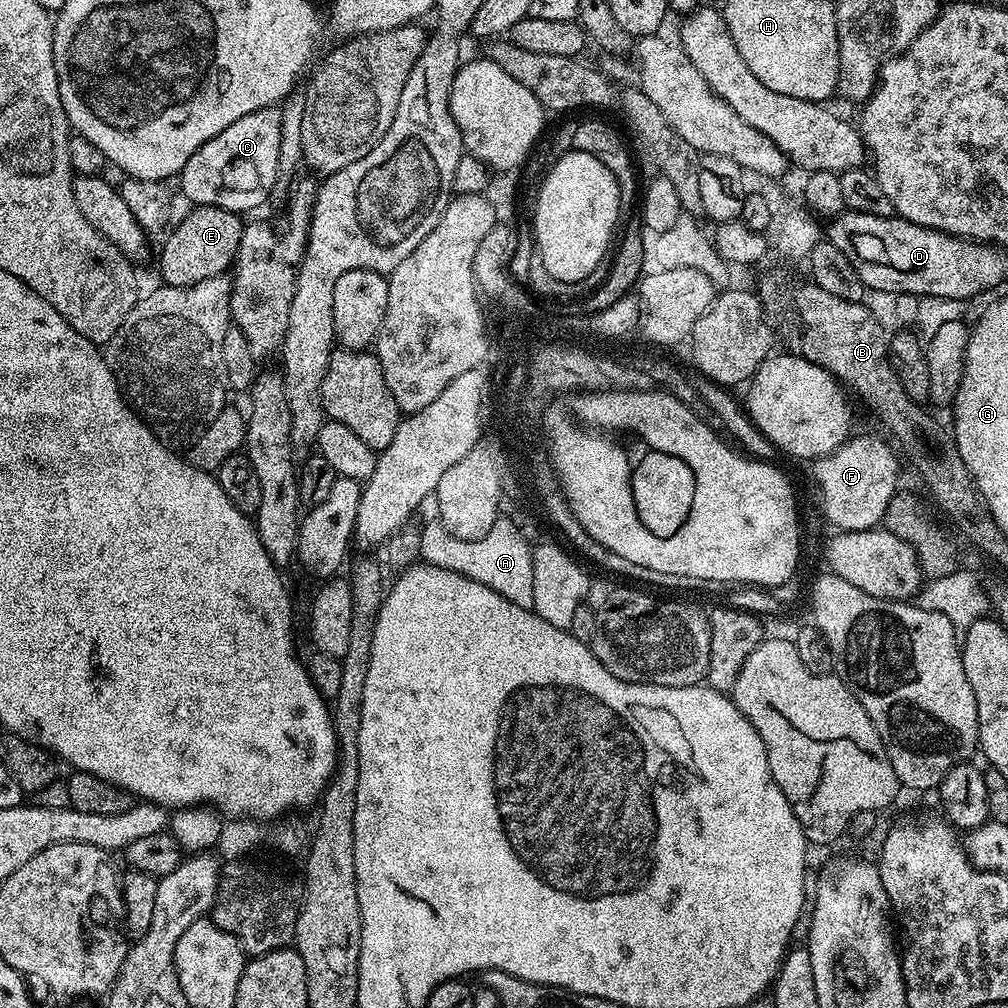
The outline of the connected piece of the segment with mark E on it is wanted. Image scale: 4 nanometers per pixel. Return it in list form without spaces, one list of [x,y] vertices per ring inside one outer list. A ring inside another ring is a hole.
[[[196,206],[181,224],[175,225],[160,252],[160,276],[169,288],[189,288],[206,278],[223,276],[236,263],[246,224],[241,213],[216,206]]]

